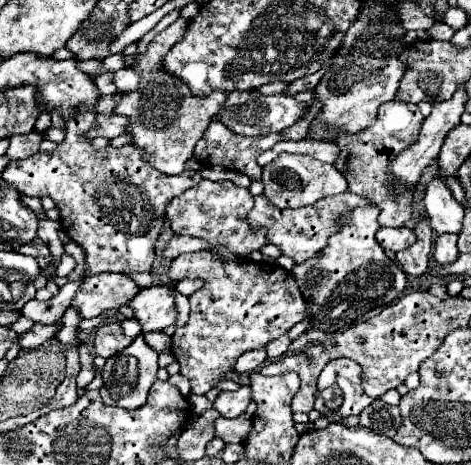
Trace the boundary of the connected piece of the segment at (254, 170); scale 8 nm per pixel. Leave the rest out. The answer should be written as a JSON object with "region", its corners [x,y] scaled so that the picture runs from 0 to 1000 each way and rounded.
{"region":[[[450,260],[442,269],[442,277],[433,282],[429,299],[420,303],[420,312],[412,316],[412,338],[446,359],[446,355],[467,355],[476,363],[493,363],[493,368],[510,368],[518,376],[527,376],[535,389],[552,389],[556,381],[556,363],[548,359],[544,342],[552,329],[561,329],[565,320],[582,316],[590,303],[599,303],[599,290],[594,286],[582,286],[582,290],[565,290],[565,295],[548,295],[548,299],[531,299],[531,295],[510,295],[510,290],[497,290],[493,282],[480,282],[480,273],[471,273],[471,265],[463,260]]]}

